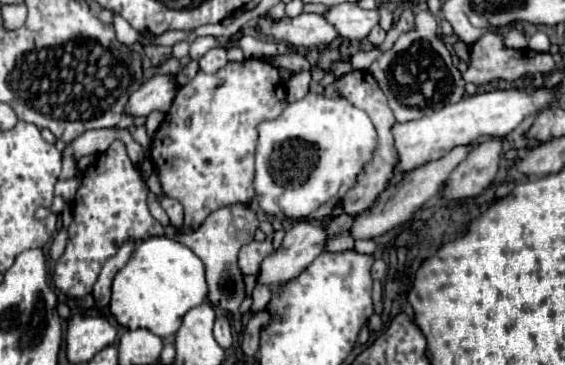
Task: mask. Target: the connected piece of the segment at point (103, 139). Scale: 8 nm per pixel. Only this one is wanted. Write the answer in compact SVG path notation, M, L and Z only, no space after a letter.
M109 127L109 129L93 129L93 131L85 131L83 135L79 135L79 139L71 141L67 145L67 149L62 152L62 170L61 179L71 179L75 177L75 165L81 157L85 155L99 155L103 153L115 139L121 139L127 143L129 147L129 157L139 163L143 161L143 147L135 141L129 133L129 129L117 129L117 127Z

